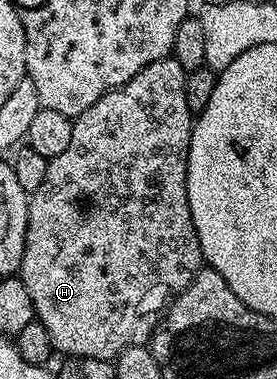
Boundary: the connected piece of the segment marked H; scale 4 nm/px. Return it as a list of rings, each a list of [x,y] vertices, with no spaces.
[[[187,16],[186,21],[180,23],[180,31],[176,31],[173,54],[164,59],[156,59],[156,63],[148,63],[148,67],[136,71],[136,75],[132,75],[128,83],[124,83],[118,89],[110,89],[100,99],[96,99],[96,103],[92,103],[88,111],[73,118],[68,147],[55,157],[49,158],[44,171],[44,181],[30,197],[26,242],[16,275],[28,291],[28,299],[32,299],[34,316],[44,327],[51,346],[57,352],[59,349],[62,355],[114,361],[128,347],[146,345],[170,302],[188,288],[198,270],[203,268],[202,248],[196,235],[196,227],[192,223],[192,211],[188,207],[186,190],[186,164],[194,121],[188,107],[188,99],[184,99],[184,83],[189,70],[203,68],[205,64],[204,27],[197,16]]]

